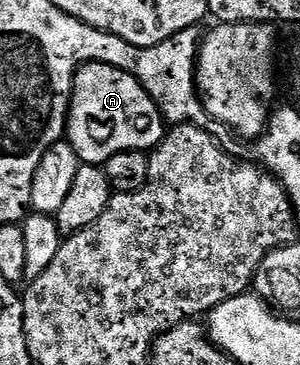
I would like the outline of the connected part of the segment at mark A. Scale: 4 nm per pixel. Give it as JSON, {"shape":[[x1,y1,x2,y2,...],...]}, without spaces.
{"shape":[[86,63,85,66,76,70,75,83,71,86,71,106,67,108,67,129,65,132,65,139,77,153,80,164,93,163,102,165,105,161,109,161,109,157,113,157,113,153,121,153,122,151,145,151,150,153,154,151,156,145,162,141,164,134,165,120,162,113,159,112,158,105,149,97,149,93,145,93,145,89,142,85,140,85,129,73,125,73,113,65,105,65,104,63]]}

